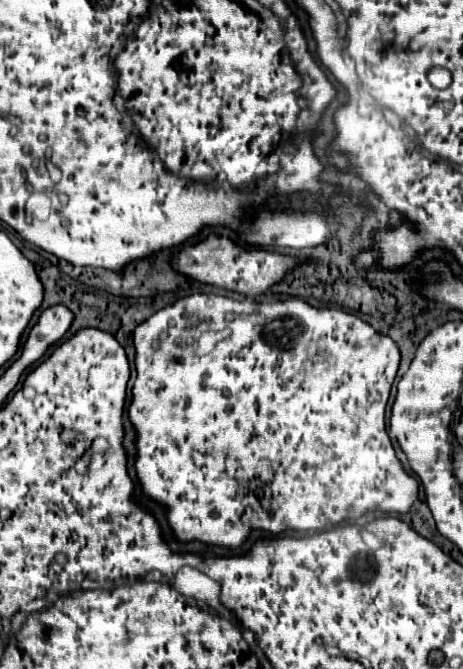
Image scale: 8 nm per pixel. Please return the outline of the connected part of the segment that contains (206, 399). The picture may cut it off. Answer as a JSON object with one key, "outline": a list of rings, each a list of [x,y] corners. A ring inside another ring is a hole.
{"outline":[[[194,293],[156,311],[152,317],[140,323],[134,329],[134,347],[136,347],[134,363],[136,363],[138,375],[132,387],[132,401],[128,407],[128,419],[136,431],[134,469],[138,473],[138,483],[142,487],[142,493],[166,509],[168,525],[178,543],[200,541],[206,545],[238,549],[248,541],[254,529],[264,529],[264,531],[270,531],[272,535],[284,533],[288,529],[308,533],[321,532],[341,525],[344,521],[362,519],[364,515],[370,515],[376,511],[382,511],[382,513],[394,511],[404,515],[416,503],[418,483],[402,469],[400,461],[396,459],[396,453],[384,423],[390,387],[400,367],[400,349],[388,335],[380,335],[372,325],[358,319],[356,315],[344,313],[341,309],[312,307],[308,302],[296,297],[288,297],[284,301],[256,303],[246,297],[232,299],[222,295]],[[204,333],[224,333],[224,337],[212,347],[212,351],[206,353],[198,347],[200,337]]]}

